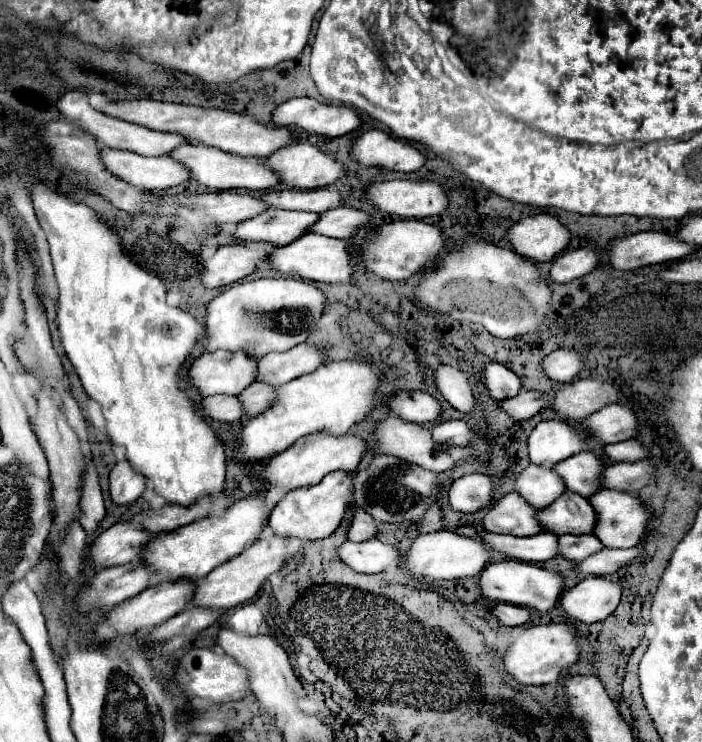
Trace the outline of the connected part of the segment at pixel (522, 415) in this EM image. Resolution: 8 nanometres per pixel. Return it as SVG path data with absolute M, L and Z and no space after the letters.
M522 389L516 397L498 401L498 407L514 421L524 421L534 417L538 411L546 407L546 393L538 391L526 391Z

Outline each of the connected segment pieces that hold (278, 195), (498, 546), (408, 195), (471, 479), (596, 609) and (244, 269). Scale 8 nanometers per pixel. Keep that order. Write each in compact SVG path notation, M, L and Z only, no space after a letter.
M276 189L272 193L260 195L260 199L276 209L290 209L290 211L312 211L324 213L326 209L340 205L340 195L332 189L314 189L314 191L300 191L300 189Z
M482 531L478 535L486 547L510 559L528 561L528 563L544 563L558 555L558 537L554 537L554 533L514 537L514 535L498 535L498 533Z
M382 181L366 189L366 199L382 213L406 219L440 215L448 207L448 197L432 181Z
M472 473L456 479L450 485L448 491L448 501L454 511L460 513L474 513L478 509L484 509L490 505L494 495L492 479L488 475Z
M586 577L576 587L562 593L558 607L572 621L592 625L604 621L620 603L622 587L606 577Z
M246 241L220 247L212 257L204 261L202 285L206 289L216 289L244 279L264 263L264 257L270 253L270 249L274 249L274 245Z

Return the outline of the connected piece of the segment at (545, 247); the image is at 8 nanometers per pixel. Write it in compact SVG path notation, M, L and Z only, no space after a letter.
M548 213L524 217L506 231L514 251L534 263L552 261L570 241L570 233Z

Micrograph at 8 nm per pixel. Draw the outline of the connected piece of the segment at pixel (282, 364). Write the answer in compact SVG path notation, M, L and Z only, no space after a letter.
M296 345L286 353L268 353L258 361L258 381L280 387L322 365L322 351L312 345Z

